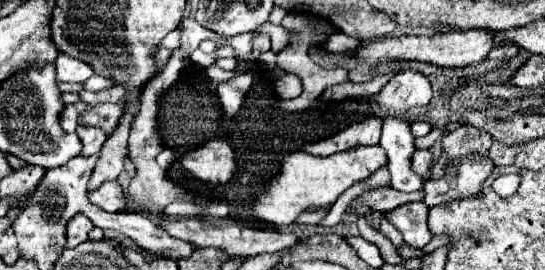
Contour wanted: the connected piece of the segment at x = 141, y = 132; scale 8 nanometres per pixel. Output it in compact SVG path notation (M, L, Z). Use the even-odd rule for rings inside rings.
M176 48L166 64L166 68L154 76L144 92L142 92L142 98L140 98L140 112L138 116L132 120L132 130L130 130L130 142L128 142L128 148L130 148L130 160L134 162L136 166L136 176L132 178L130 186L128 186L128 200L134 204L134 208L122 208L120 214L132 214L132 212L144 212L144 210L162 210L166 208L168 204L180 200L186 196L184 190L180 190L178 186L174 186L170 180L164 180L164 170L160 166L156 166L156 156L162 152L162 144L158 142L158 130L154 126L154 110L158 110L158 94L166 92L178 78L182 66L186 64L186 56L182 52L182 48Z

